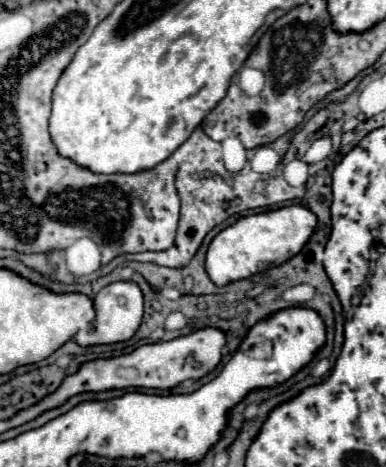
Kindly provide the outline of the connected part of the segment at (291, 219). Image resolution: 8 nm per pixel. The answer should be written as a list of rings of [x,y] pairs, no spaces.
[[[288,205],[276,211],[242,217],[212,239],[206,253],[206,271],[218,287],[226,287],[232,281],[256,275],[262,263],[286,263],[308,243],[308,239],[316,231],[316,221],[316,215],[304,205]]]

